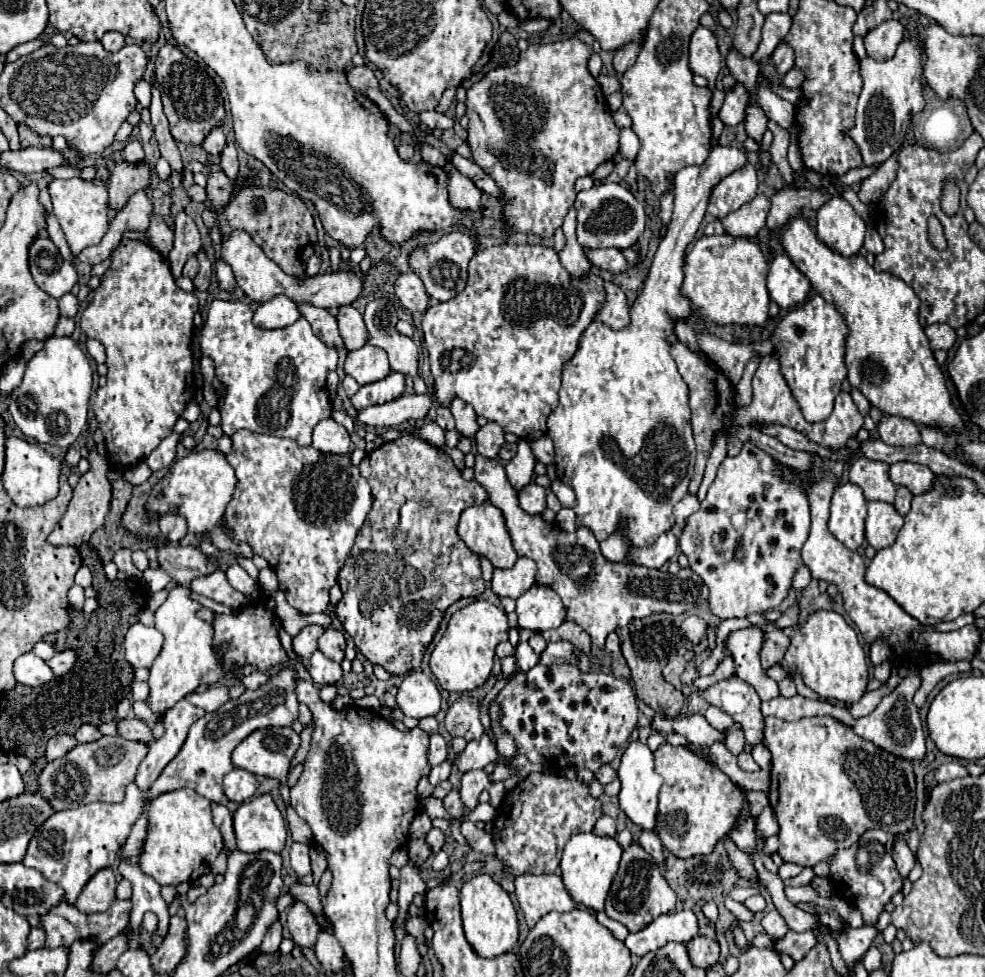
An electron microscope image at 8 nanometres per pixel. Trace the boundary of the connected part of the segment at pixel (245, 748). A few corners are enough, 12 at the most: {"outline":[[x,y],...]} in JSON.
{"outline":[[258,728],[232,752],[232,764],[256,776],[286,776],[300,746],[292,728]]}

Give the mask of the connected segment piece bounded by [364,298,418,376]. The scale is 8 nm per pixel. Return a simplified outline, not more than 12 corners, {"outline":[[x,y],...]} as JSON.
{"outline":[[368,302],[368,344],[388,352],[394,372],[418,374],[418,348],[396,332],[392,302]]}

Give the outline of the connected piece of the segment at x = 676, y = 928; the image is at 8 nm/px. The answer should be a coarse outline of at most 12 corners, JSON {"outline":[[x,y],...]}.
{"outline":[[692,910],[662,914],[626,938],[632,954],[644,956],[668,942],[698,936]]}

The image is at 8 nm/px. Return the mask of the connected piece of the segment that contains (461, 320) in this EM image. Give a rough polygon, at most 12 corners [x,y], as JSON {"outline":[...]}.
{"outline":[[498,244],[422,320],[434,396],[546,434],[562,366],[604,302],[552,248]]}

